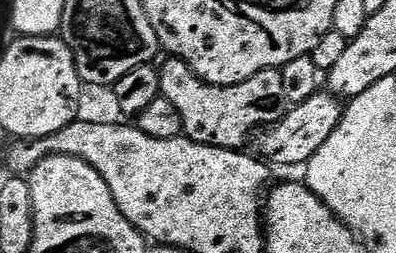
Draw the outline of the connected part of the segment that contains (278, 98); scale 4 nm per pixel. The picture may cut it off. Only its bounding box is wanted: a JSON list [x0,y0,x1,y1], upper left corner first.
[158,56,285,150]

